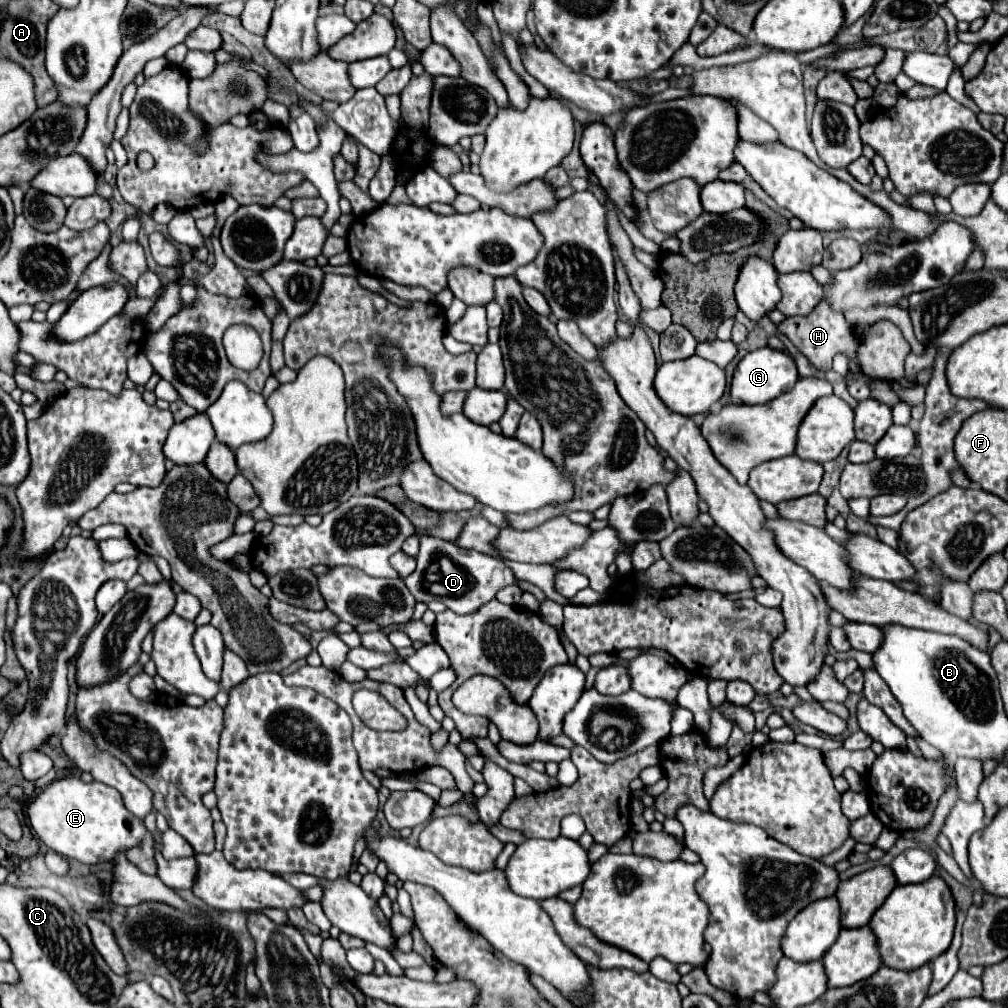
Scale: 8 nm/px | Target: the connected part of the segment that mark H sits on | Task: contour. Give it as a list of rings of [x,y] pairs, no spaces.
[[[820,302],[818,308],[814,308],[814,312],[808,314],[808,316],[792,316],[792,318],[786,318],[778,328],[780,328],[780,332],[782,332],[818,370],[830,370],[832,358],[834,358],[836,354],[846,354],[848,360],[850,360],[850,372],[862,374],[860,364],[858,364],[858,358],[856,358],[856,350],[858,350],[858,336],[856,336],[856,330],[852,332],[852,328],[846,324],[844,314],[832,310],[828,302]]]

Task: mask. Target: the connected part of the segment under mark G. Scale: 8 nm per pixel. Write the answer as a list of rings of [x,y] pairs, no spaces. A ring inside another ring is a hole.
[[[768,346],[758,348],[754,352],[748,352],[736,366],[732,388],[730,388],[730,398],[734,404],[766,404],[778,398],[780,394],[788,392],[790,388],[794,388],[796,380],[798,380],[796,362],[788,350],[772,350]]]

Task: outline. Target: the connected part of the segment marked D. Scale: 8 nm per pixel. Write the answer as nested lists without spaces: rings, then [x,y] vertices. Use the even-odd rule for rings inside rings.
[[[420,536],[420,554],[416,560],[418,566],[414,574],[404,578],[416,602],[428,604],[432,600],[438,600],[446,604],[446,608],[454,610],[456,614],[470,614],[478,610],[482,604],[490,602],[500,588],[506,586],[506,580],[514,578],[512,570],[508,570],[502,562],[482,552],[458,548],[452,542],[432,538],[432,536]]]

